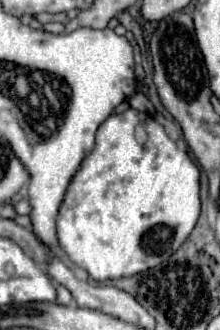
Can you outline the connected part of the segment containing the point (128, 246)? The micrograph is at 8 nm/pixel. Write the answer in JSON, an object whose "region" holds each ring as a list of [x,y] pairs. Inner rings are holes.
{"region":[[[127,109],[125,113],[113,113],[111,117],[107,117],[101,127],[97,129],[95,135],[95,147],[93,151],[83,159],[81,169],[75,173],[65,201],[59,209],[59,217],[57,217],[57,237],[59,237],[59,245],[65,251],[65,255],[79,267],[83,267],[95,281],[107,281],[107,279],[121,279],[121,277],[129,277],[129,275],[137,275],[143,273],[159,263],[163,263],[165,259],[169,259],[169,255],[173,255],[173,251],[177,251],[177,247],[181,247],[181,243],[189,237],[189,233],[193,231],[197,219],[199,219],[199,211],[201,211],[201,201],[199,201],[199,169],[197,165],[191,161],[191,157],[185,151],[179,151],[177,145],[167,137],[167,133],[163,131],[163,127],[151,117],[135,111],[135,109]]]}

